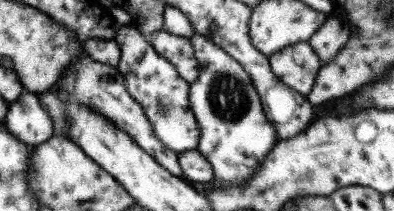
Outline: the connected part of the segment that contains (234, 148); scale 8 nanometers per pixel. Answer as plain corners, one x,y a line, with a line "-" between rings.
194,33
189,40
200,68
200,76
196,81
190,83
189,92
190,108
197,118
201,130
197,149
212,165
216,188
228,188
232,185
238,185
240,188
240,183
248,181
252,177
252,173
262,165
266,155
277,144
278,133
276,133
272,121
266,117
260,95
244,67
223,48
216,46
207,36

